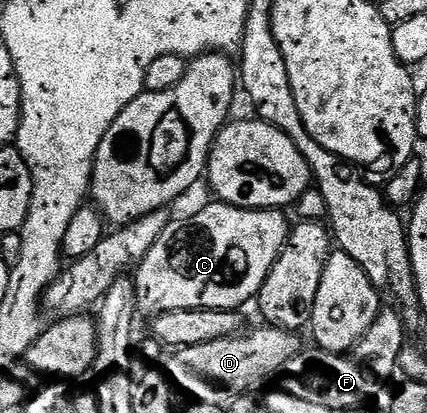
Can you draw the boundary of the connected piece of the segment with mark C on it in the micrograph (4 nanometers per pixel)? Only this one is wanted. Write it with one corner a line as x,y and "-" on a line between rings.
212,201
209,207
202,208
197,215
192,215
189,219
182,220
181,223
176,223
176,221
169,222
168,228
162,233
162,237
158,237
158,241
154,243
150,249
150,253
146,253
146,257
141,259
135,268
134,286
139,310
143,314
145,311
148,317
155,317
164,311
173,311
174,309
202,309
205,307
206,309
218,309
219,311
235,311
243,308
243,303
248,303
251,299
253,302
259,296
262,285
270,273
270,269
276,264
276,258
284,252
284,246
288,240
290,230
290,222
288,223
288,219
284,215
287,214
280,209
274,211
251,211
245,207
235,207
229,203

